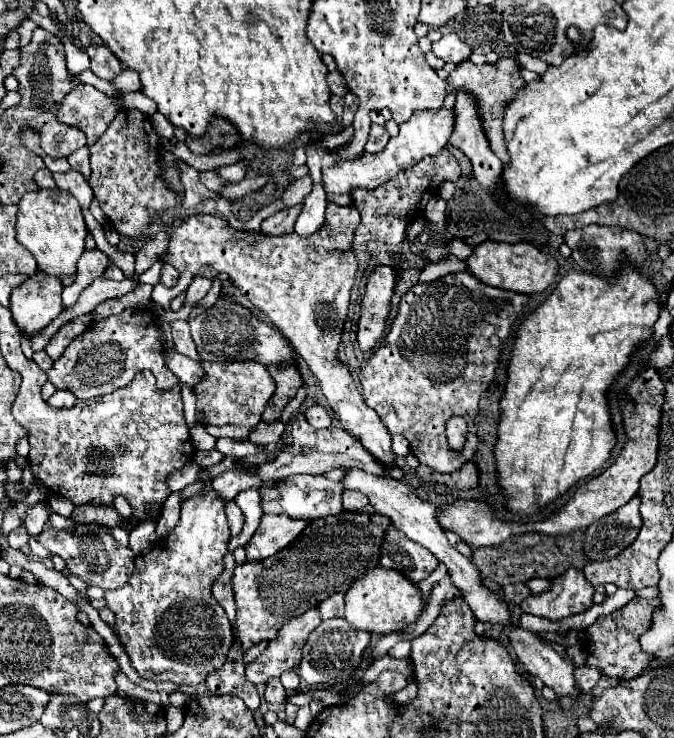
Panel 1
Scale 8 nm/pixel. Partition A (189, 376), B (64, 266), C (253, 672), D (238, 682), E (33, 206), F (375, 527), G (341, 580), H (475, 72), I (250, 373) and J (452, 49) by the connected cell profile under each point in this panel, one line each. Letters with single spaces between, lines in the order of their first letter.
A
B E
C
D
F G
H
I
J

